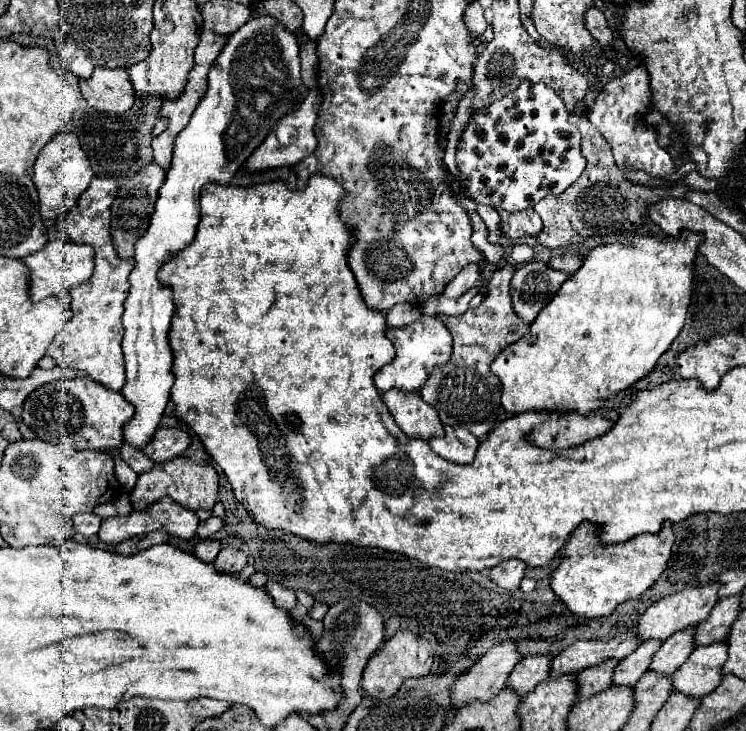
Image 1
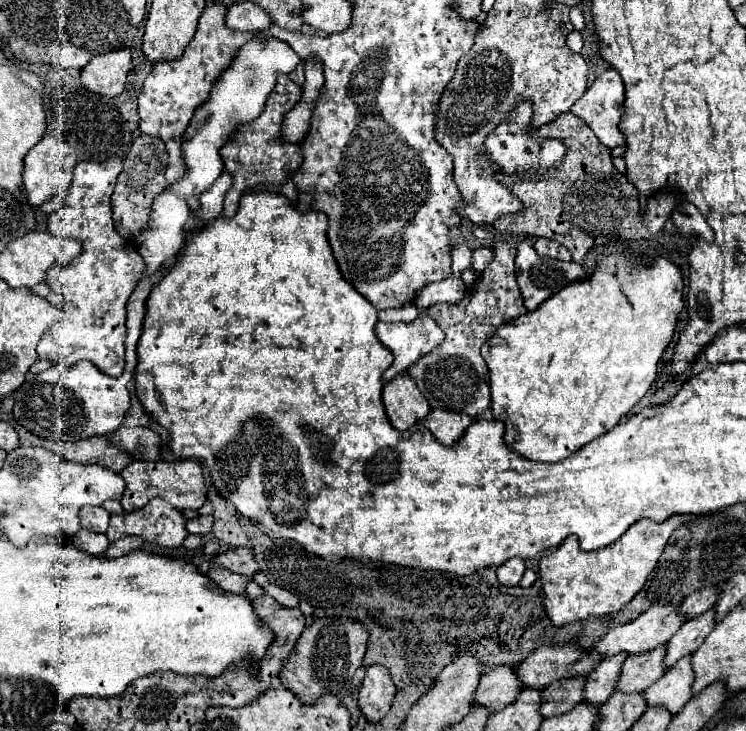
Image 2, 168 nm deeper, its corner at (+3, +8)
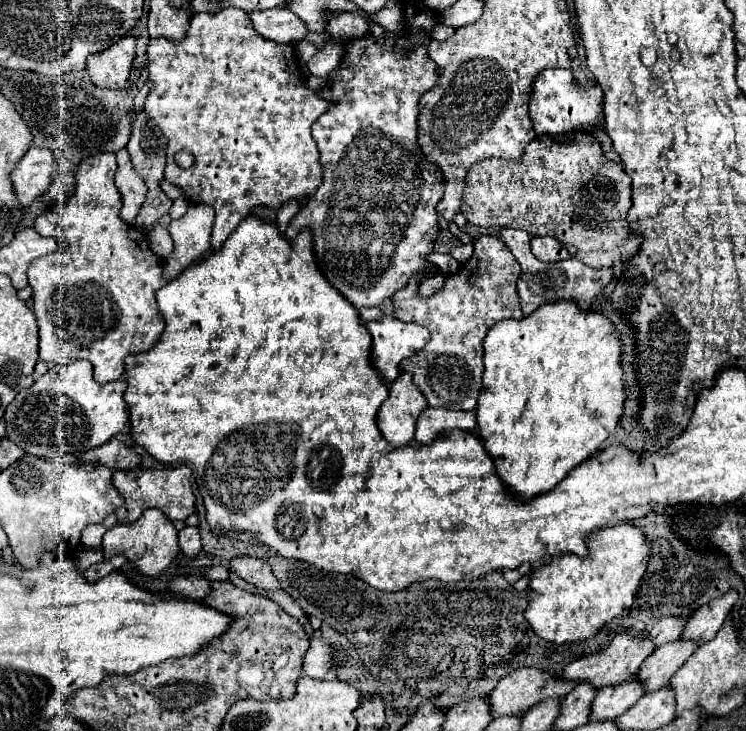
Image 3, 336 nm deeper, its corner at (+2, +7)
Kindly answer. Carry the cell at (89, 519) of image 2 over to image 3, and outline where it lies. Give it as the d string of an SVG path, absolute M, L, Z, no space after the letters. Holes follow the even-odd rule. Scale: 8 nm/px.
M90 525L82 531L82 543L90 549L102 549L102 535L106 533L104 525Z

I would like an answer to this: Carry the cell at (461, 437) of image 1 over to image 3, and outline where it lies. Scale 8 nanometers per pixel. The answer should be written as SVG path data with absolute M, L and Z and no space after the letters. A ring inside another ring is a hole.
M428 407L416 423L414 439L422 445L434 443L442 433L460 429L460 431L474 431L476 417L472 411L452 411L452 409L438 409Z

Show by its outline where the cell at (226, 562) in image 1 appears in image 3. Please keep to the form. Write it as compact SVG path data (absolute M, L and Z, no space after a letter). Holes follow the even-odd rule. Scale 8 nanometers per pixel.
M236 557L230 561L230 567L242 577L244 581L252 583L254 587L260 587L264 591L276 591L280 589L278 579L274 577L270 565L256 557Z

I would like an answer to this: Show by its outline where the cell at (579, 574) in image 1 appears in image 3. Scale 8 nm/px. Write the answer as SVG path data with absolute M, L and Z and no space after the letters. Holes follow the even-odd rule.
M616 523L616 525L596 529L596 533L588 537L588 555L584 559L576 555L554 557L550 563L542 565L530 575L532 595L530 595L530 603L524 617L534 629L534 633L546 641L552 641L558 645L572 643L572 641L586 641L594 637L606 623L624 615L632 607L636 587L646 571L648 561L650 561L650 545L638 527L630 523Z

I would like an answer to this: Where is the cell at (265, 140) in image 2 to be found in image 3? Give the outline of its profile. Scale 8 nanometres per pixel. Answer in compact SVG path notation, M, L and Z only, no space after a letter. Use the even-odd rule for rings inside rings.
M222 9L218 13L196 13L190 19L190 29L186 33L186 37L182 37L182 41L166 41L164 37L154 41L150 39L148 43L148 73L150 73L150 81L152 81L152 91L146 99L146 113L158 123L158 127L162 129L162 133L168 139L166 145L166 169L164 169L164 179L174 183L176 187L180 187L184 191L184 195L188 197L188 203L192 205L210 205L216 211L214 217L214 227L212 227L212 251L218 251L224 241L230 237L230 233L238 227L240 221L244 221L250 211L254 207L272 207L272 209L280 209L284 203L288 201L306 201L310 195L316 193L318 183L322 183L322 165L320 165L320 155L316 149L316 143L310 135L310 127L312 123L326 111L330 109L332 101L326 101L322 97L318 97L314 91L308 89L306 85L306 75L302 73L302 65L300 65L300 57L296 53L296 49L292 45L280 45L274 43L270 39L264 39L260 33L256 33L256 29L250 25L250 13L242 11L242 9ZM178 151L190 151L196 157L196 163L190 169L180 169L174 163L174 155Z

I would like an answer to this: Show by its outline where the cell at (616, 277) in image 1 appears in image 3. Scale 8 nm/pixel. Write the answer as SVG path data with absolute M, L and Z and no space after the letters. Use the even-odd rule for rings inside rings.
M556 301L542 305L538 311L534 311L528 317L522 319L502 319L494 323L484 339L484 375L482 375L482 391L478 397L476 405L476 421L478 421L478 437L484 443L484 449L492 457L496 465L496 473L500 481L506 485L508 493L512 493L518 499L532 499L534 495L542 495L546 491L552 491L576 465L582 461L590 459L598 449L600 443L604 443L616 429L618 419L622 415L622 405L624 405L624 381L622 381L622 365L620 365L620 341L614 325L610 323L608 317L602 313L592 313L592 311L582 311L576 303L572 301Z

